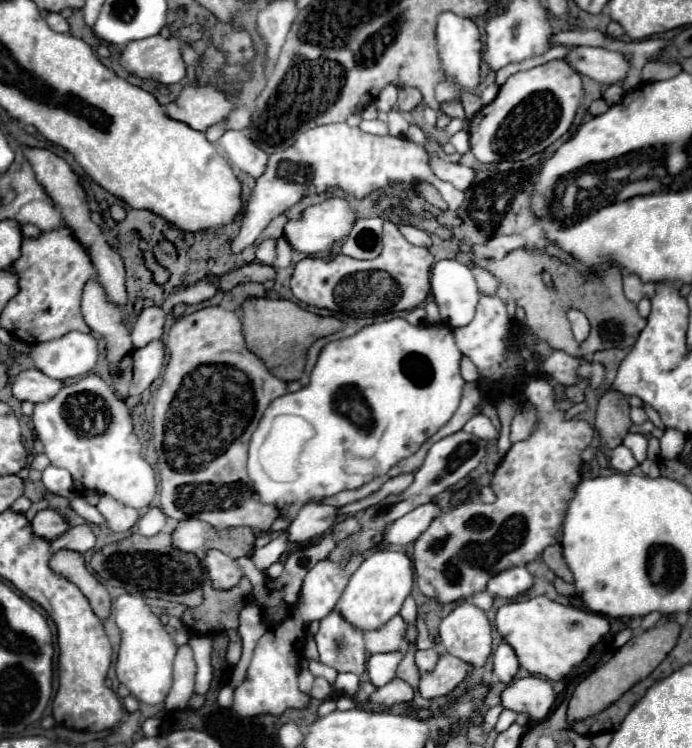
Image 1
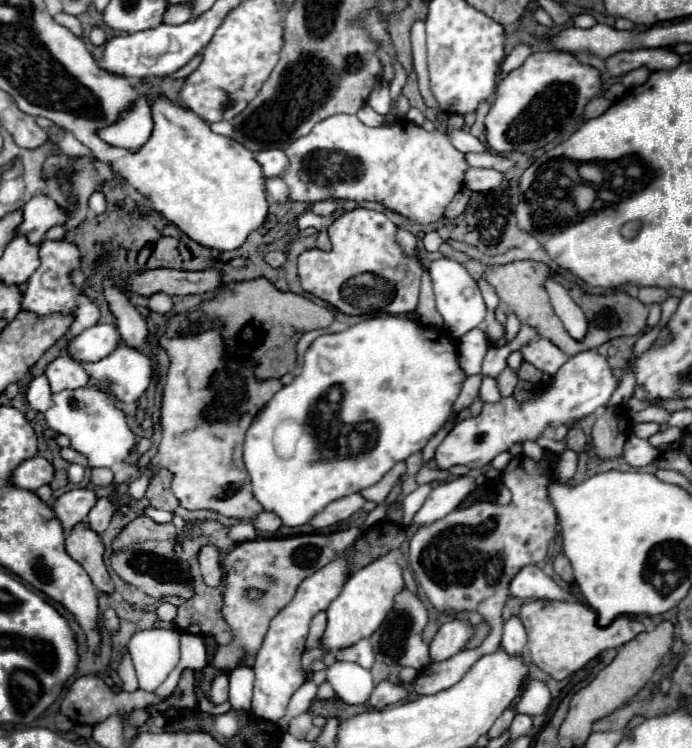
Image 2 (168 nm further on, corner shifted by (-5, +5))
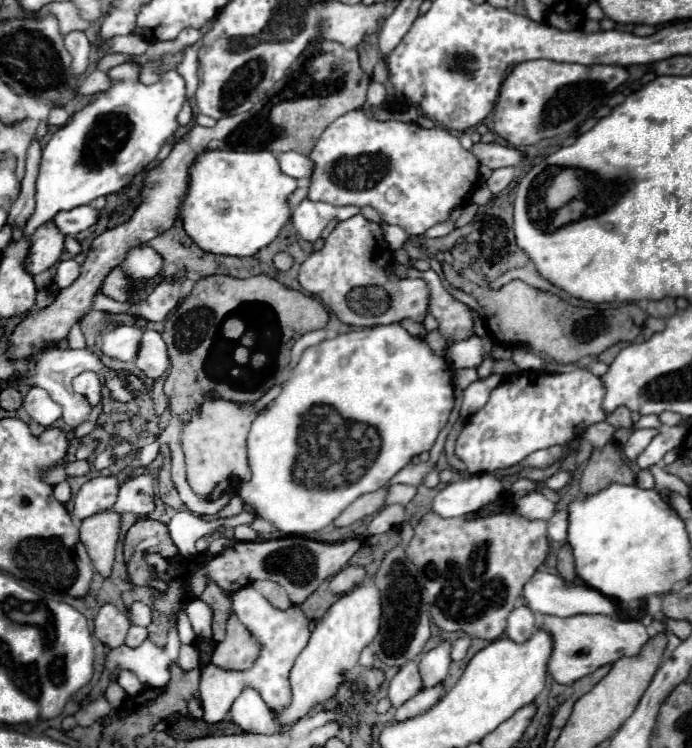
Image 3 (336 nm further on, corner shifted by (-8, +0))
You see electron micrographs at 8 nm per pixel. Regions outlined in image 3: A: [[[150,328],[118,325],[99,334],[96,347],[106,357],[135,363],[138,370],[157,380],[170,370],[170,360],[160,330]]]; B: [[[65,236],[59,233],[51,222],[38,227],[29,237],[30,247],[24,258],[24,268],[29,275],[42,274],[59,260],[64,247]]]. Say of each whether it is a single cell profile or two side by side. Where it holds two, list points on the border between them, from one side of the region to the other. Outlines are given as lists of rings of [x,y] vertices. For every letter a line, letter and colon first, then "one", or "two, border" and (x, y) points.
A: two, border (143, 328), (138, 338), (134, 362)
B: one

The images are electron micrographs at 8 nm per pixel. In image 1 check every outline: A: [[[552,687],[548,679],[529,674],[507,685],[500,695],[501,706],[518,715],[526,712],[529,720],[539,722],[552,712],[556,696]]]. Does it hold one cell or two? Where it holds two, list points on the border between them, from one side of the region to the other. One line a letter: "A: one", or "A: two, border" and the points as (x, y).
A: one

